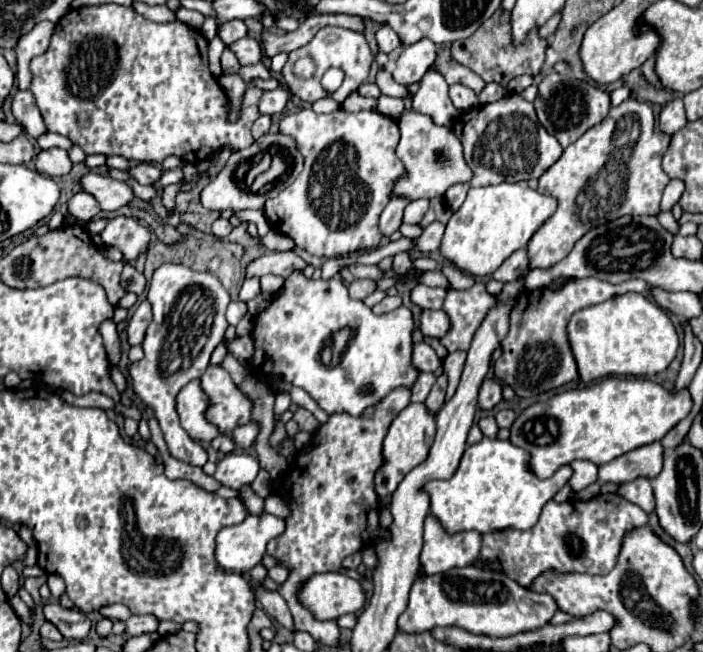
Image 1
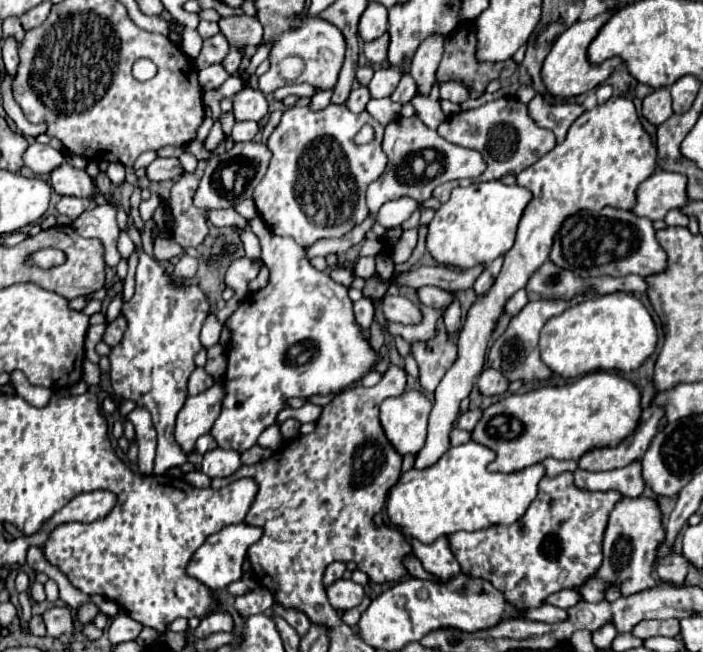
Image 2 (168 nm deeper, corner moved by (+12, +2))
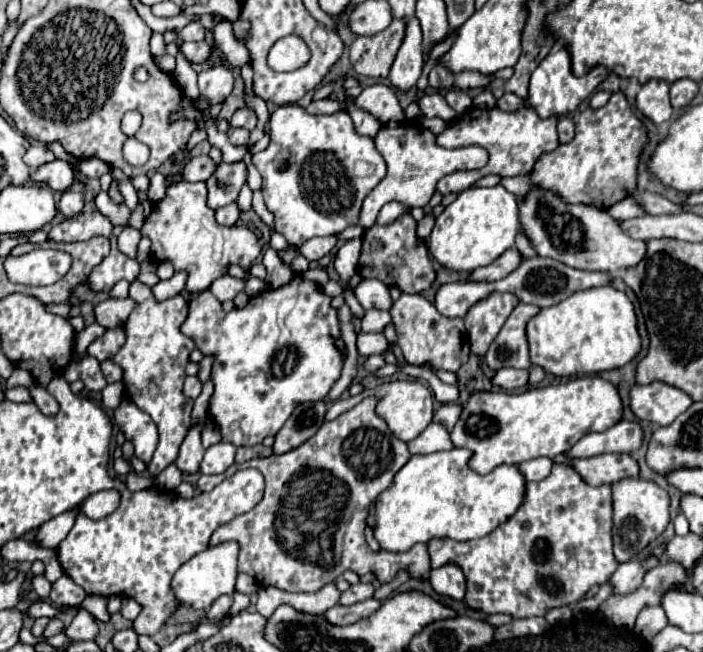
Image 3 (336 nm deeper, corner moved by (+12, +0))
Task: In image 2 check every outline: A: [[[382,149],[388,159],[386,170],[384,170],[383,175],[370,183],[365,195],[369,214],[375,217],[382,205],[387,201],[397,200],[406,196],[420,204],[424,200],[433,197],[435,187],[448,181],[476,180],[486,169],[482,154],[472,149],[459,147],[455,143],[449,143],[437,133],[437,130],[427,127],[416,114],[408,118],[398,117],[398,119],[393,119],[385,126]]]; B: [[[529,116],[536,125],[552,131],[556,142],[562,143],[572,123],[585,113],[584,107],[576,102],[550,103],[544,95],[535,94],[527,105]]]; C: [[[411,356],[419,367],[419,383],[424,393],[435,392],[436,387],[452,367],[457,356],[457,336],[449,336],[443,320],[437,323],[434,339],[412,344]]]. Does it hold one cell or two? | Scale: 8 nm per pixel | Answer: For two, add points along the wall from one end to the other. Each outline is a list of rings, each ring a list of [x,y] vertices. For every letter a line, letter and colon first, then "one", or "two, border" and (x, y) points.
A: one
B: one
C: one

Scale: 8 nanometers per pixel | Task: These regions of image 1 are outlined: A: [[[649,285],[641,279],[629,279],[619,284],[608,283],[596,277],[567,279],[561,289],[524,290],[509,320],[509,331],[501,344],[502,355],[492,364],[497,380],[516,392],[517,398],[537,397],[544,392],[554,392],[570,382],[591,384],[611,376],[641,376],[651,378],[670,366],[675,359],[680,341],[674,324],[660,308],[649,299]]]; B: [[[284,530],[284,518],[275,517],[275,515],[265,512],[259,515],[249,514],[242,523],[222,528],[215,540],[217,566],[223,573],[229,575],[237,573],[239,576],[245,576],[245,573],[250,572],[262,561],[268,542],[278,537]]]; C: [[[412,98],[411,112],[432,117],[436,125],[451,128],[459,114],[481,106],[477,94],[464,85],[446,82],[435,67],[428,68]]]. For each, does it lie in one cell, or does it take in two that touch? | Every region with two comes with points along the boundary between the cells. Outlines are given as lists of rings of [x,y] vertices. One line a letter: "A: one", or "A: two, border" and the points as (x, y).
A: two, border (646, 295), (630, 291), (612, 296), (580, 308), (567, 321), (564, 331), (579, 380)
B: one
C: two, border (449, 85), (448, 96), (459, 113)

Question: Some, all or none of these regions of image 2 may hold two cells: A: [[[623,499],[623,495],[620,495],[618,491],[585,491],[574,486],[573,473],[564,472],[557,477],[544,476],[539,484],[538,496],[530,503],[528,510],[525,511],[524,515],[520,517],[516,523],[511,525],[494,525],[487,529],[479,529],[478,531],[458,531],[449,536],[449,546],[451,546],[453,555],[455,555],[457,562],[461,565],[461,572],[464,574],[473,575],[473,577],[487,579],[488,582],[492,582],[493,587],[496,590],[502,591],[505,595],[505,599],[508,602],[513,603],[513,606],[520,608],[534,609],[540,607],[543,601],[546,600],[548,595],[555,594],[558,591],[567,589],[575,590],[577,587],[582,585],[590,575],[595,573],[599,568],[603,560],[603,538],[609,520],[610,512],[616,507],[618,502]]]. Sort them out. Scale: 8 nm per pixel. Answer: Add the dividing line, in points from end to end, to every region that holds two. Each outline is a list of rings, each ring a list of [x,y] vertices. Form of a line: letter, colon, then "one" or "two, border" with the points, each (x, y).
A: one

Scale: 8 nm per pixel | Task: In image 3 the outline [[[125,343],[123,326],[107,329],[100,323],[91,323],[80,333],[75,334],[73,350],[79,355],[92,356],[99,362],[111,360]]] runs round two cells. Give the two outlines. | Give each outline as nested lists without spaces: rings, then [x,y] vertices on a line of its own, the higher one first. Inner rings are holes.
[[[91,323],[88,327],[82,329],[80,333],[75,334],[75,345],[73,350],[77,351],[82,357],[87,356],[86,350],[90,343],[98,339],[98,337],[102,337],[106,331],[106,327],[100,325],[100,323]]]
[[[123,326],[113,327],[113,329],[107,329],[102,337],[92,341],[86,350],[86,354],[95,357],[99,362],[111,360],[124,343]]]

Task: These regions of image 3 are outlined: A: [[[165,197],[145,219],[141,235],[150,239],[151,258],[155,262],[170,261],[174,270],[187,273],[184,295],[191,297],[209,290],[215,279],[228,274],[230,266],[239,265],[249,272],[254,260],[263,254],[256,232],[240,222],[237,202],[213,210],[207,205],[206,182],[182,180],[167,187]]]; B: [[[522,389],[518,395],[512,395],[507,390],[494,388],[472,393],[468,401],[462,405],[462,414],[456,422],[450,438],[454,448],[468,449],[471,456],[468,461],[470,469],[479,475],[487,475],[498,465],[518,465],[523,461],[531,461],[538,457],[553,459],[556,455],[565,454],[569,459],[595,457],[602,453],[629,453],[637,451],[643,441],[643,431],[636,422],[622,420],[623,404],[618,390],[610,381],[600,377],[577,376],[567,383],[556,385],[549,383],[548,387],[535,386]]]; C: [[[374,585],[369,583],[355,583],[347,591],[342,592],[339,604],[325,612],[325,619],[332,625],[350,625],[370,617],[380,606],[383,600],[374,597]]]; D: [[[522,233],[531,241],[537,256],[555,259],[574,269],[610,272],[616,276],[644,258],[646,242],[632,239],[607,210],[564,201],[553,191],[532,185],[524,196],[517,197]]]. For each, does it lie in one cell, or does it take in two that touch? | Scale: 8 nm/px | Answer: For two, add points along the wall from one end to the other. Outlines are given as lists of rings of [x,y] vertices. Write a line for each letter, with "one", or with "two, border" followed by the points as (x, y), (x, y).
A: two, border (215, 210), (214, 217), (220, 224), (232, 226), (240, 222)
B: two, border (621, 420), (618, 420), (604, 430), (590, 431), (584, 434), (565, 454)
C: two, border (373, 596), (352, 604), (339, 604)
D: one

